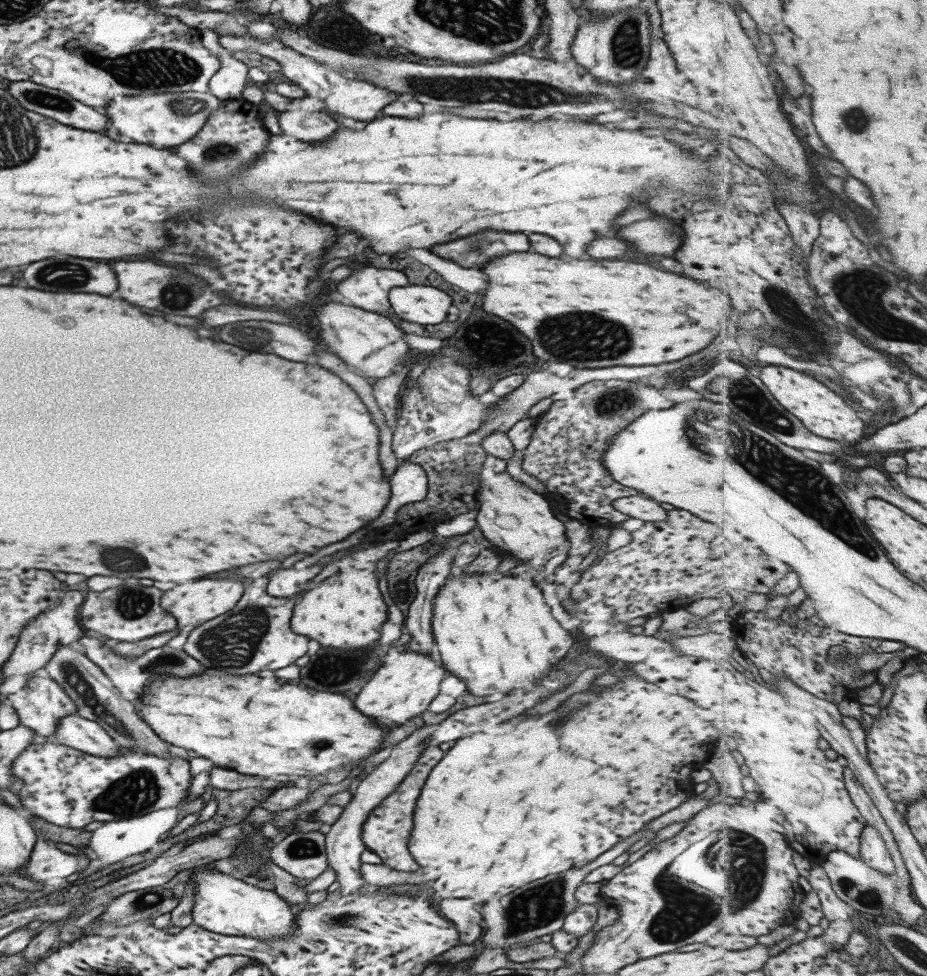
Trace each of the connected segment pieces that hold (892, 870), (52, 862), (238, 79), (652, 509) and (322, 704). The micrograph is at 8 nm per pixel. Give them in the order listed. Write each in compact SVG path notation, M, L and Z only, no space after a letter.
M870 824L865 828L862 837L862 852L859 857L884 874L894 875L897 872L894 855L891 854L884 836L881 835L881 830Z
M38 840L24 873L36 882L44 882L49 878L66 878L88 867L88 857L81 851L82 849L79 849L78 855L69 854L56 848L49 841Z
M214 29L201 31L202 44L215 54L221 62L218 72L209 80L209 92L220 101L242 98L242 91L248 84L248 69L233 53L218 43L219 34Z
M636 495L613 500L613 507L629 518L638 518L644 522L660 522L668 518L667 512L655 500Z
M200 674L200 676L192 676L192 678L174 678L174 676L160 676L156 678L152 684L150 684L150 692L144 696L144 702L142 702L142 708L140 709L140 716L142 720L150 726L152 730L163 741L170 742L178 748L184 748L190 755L200 758L208 758L212 760L216 767L232 768L232 770L238 770L240 774L249 774L250 776L263 776L276 782L288 781L290 779L301 780L302 778L310 779L324 779L328 774L332 772L338 772L338 770L344 770L346 776L351 774L358 774L363 772L366 768L366 759L368 756L372 756L374 752L378 752L378 740L380 740L380 746L384 742L384 728L380 728L374 720L370 720L368 716L360 714L352 700L342 696L342 694L332 694L332 692L318 692L318 690L310 690L310 688L298 688L298 684L280 684L280 682L292 682L283 680L280 674L270 674L270 678L260 678L260 676L254 676L254 674L248 674L248 676L208 676L208 674Z

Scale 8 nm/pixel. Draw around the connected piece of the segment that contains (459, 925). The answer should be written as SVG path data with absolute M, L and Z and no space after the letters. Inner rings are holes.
M446 898L440 904L440 912L458 929L457 945L473 944L483 934L480 924L483 916L480 915L479 903L460 898Z

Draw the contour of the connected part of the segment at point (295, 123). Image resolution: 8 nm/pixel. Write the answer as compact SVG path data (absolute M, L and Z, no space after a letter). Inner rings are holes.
M303 110L282 111L277 113L277 119L284 134L296 136L302 142L320 142L334 134L338 124L320 112Z

